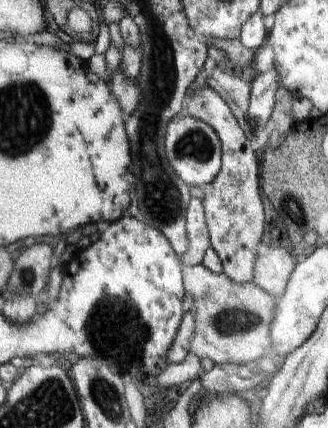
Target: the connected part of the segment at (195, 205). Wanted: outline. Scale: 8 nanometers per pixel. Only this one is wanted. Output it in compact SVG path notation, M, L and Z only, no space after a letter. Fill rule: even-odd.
M191 198L185 217L188 247L187 252L179 259L185 265L195 266L203 263L205 253L211 248L202 201Z

